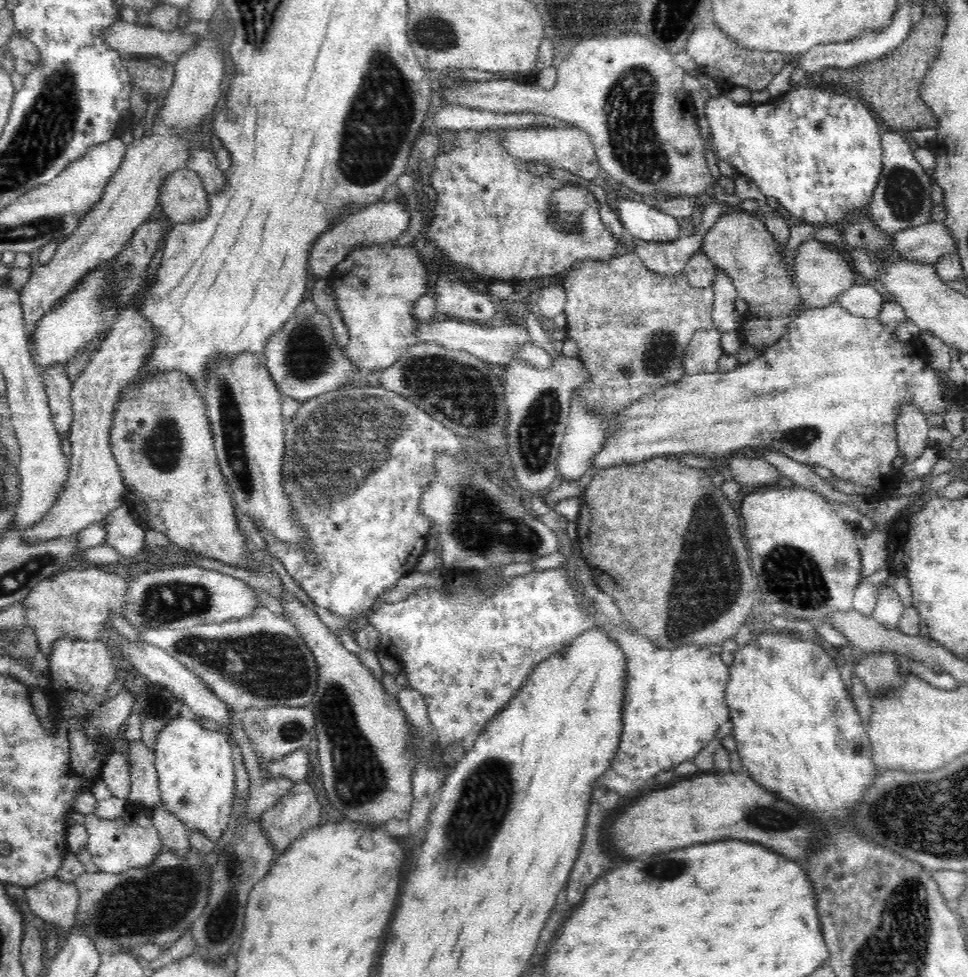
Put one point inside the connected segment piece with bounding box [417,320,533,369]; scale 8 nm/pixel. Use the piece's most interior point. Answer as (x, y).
(499, 343)

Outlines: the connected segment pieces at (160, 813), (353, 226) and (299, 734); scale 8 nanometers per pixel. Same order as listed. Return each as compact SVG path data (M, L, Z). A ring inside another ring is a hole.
M163 804L152 808L152 813L163 846L175 850L177 854L186 854L190 848L190 830L185 822L165 808Z
M378 200L369 204L360 214L348 218L338 228L324 231L312 242L310 252L308 252L308 270L310 269L316 280L326 279L332 274L336 264L342 262L346 254L350 254L350 250L354 250L360 244L372 244L372 242L386 244L388 241L394 241L409 230L410 223L410 211L405 204L400 204L397 200L388 202Z
M272 706L266 709L252 708L240 719L250 742L256 744L256 756L262 769L270 760L278 760L295 750L308 747L316 726L316 717L311 707Z

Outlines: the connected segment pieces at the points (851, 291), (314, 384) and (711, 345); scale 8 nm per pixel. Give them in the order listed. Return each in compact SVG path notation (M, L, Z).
M853 285L844 290L834 302L846 309L850 314L862 318L876 318L882 310L884 300L872 286Z
M318 311L306 319L292 317L269 341L265 348L265 365L268 367L272 380L281 390L283 396L289 396L291 400L306 402L310 398L320 396L324 392L338 390L351 380L352 374L358 374L356 365L344 357L344 347L334 343L334 335L328 316Z
M718 329L699 330L693 337L684 354L682 354L682 369L684 374L695 375L712 373L718 370L718 359L722 354Z

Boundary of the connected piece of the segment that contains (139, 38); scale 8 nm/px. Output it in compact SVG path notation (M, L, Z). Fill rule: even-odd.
M118 20L106 32L107 43L124 56L144 55L175 64L180 55L194 44L194 37L176 31L163 31L151 25Z

